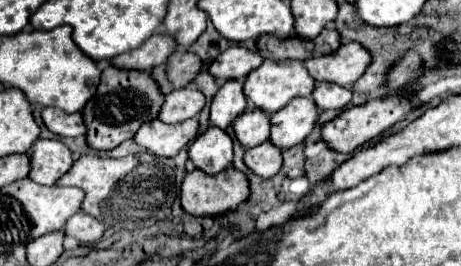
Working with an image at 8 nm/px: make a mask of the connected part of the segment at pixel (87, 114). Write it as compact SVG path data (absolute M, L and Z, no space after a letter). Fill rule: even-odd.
M108 67L102 71L102 79L96 95L84 105L82 119L86 125L86 143L96 151L108 151L118 147L122 141L132 139L138 127L146 121L156 119L164 95L158 91L156 81L146 71L120 71Z

